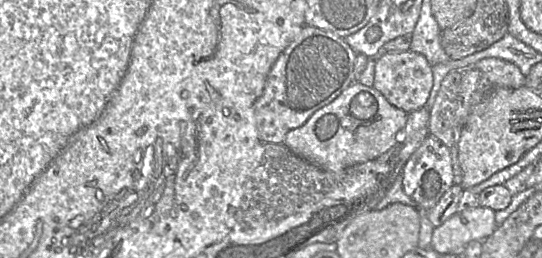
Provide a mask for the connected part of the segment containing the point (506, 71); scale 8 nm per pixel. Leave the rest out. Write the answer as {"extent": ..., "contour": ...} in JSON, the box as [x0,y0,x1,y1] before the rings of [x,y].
{"extent":[429,58,525,185],"contour":[[[484,58],[465,67],[451,70],[442,80],[440,89],[430,111],[429,135],[436,137],[449,150],[452,159],[453,183],[460,185],[462,170],[458,160],[458,142],[475,106],[498,88],[520,88],[525,85],[525,77],[520,69],[504,59]]]}

